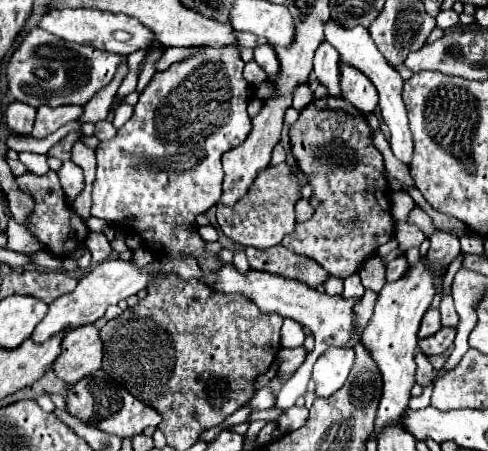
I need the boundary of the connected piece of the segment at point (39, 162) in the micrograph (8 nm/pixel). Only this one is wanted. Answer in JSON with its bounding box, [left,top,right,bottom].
[20,153,48,171]

